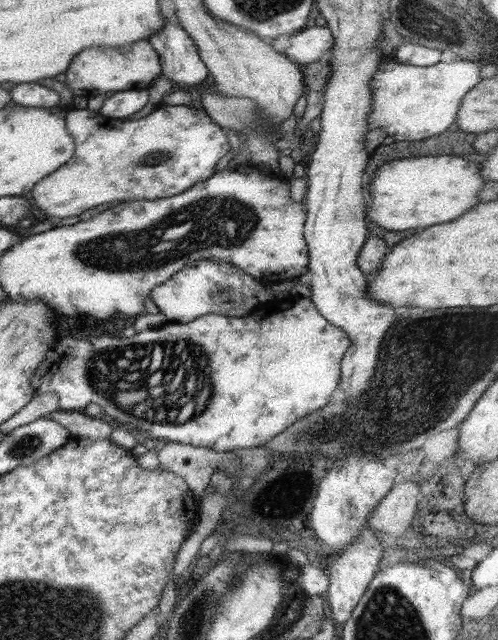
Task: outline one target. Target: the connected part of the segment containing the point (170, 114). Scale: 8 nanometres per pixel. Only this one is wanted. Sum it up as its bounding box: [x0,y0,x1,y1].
[28,104,231,219]

